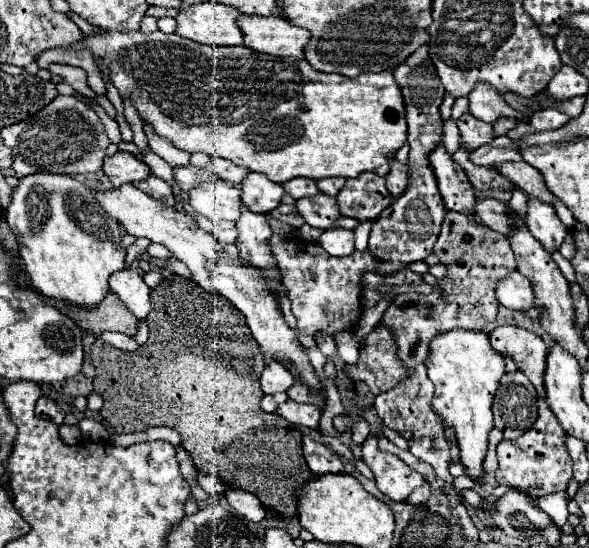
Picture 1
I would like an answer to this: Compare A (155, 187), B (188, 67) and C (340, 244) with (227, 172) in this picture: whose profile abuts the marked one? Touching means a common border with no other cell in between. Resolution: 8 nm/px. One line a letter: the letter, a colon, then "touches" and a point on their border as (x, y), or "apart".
A: apart
B: touches (230, 161)
C: apart

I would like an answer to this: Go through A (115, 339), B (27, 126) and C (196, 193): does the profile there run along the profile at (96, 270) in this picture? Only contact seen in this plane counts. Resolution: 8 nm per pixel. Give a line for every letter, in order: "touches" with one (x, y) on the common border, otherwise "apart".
A: apart
B: touches (45, 172)
C: apart

